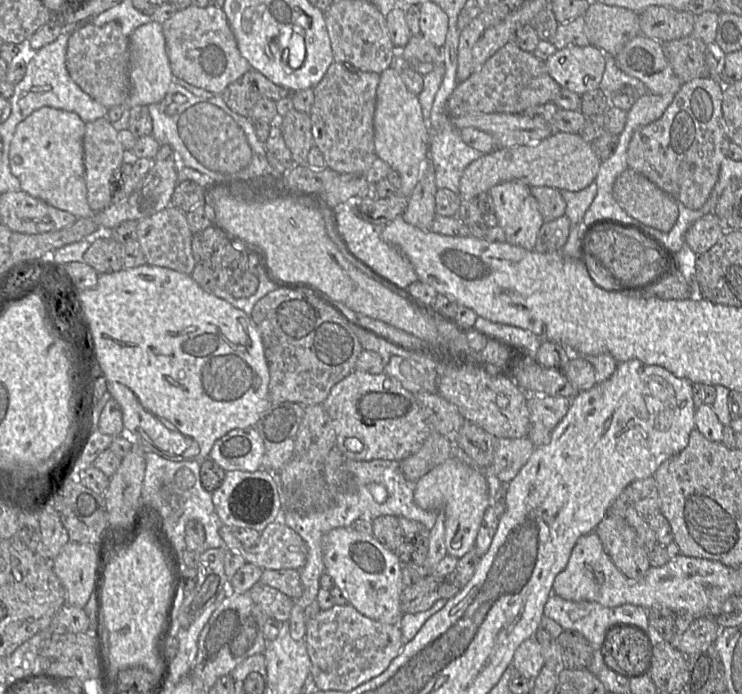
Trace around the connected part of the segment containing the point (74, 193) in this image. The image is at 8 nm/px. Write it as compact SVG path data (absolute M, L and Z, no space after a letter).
M52 107L35 110L16 128L9 151L9 163L12 174L20 181L21 190L41 199L51 206L67 211L77 218L93 215L88 201L85 183L83 137L85 122L74 112Z

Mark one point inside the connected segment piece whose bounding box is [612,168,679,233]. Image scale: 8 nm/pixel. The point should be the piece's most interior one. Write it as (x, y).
(641, 199)

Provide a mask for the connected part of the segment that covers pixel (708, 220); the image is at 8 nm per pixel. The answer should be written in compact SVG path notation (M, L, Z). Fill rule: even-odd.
M714 213L694 222L685 234L685 244L697 255L708 251L725 233L723 224Z

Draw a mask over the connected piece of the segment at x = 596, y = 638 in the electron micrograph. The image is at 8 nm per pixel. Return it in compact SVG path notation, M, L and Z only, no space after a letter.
M552 593L545 606L544 616L557 622L563 630L575 631L582 634L589 642L593 651L601 651L606 633L616 625L634 625L645 631L652 642L656 639L662 639L659 634L649 625L648 610L633 604L624 604L621 606L609 608L597 602L592 601L570 601L565 600Z

